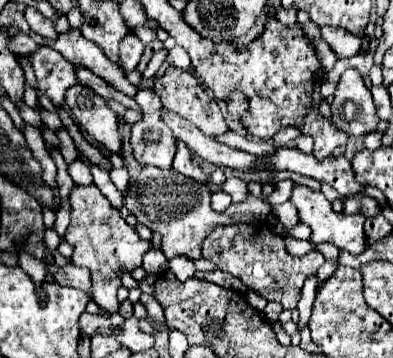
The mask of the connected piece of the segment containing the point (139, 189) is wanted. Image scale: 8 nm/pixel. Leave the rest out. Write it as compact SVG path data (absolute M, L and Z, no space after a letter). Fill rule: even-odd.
M144 166L140 176L132 180L132 186L126 194L124 208L138 218L138 224L144 224L150 230L156 230L162 234L162 252L168 260L176 256L200 260L202 240L216 226L228 226L236 222L264 222L268 214L272 212L272 206L254 194L248 194L244 202L230 204L230 208L226 208L224 212L216 212L210 206L210 196L212 196L210 186L204 182L196 182L188 176L182 176L174 172L172 168L162 170L156 166Z

